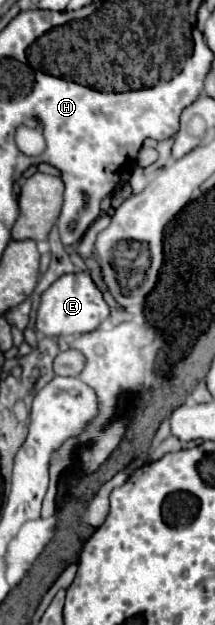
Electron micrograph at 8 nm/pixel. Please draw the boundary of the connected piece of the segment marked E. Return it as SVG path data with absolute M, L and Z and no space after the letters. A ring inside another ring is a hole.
M91 271L67 273L61 275L49 289L41 295L41 305L37 311L37 329L45 337L65 337L65 335L83 335L93 333L101 321L109 319L111 309L99 291L99 287L91 279Z

